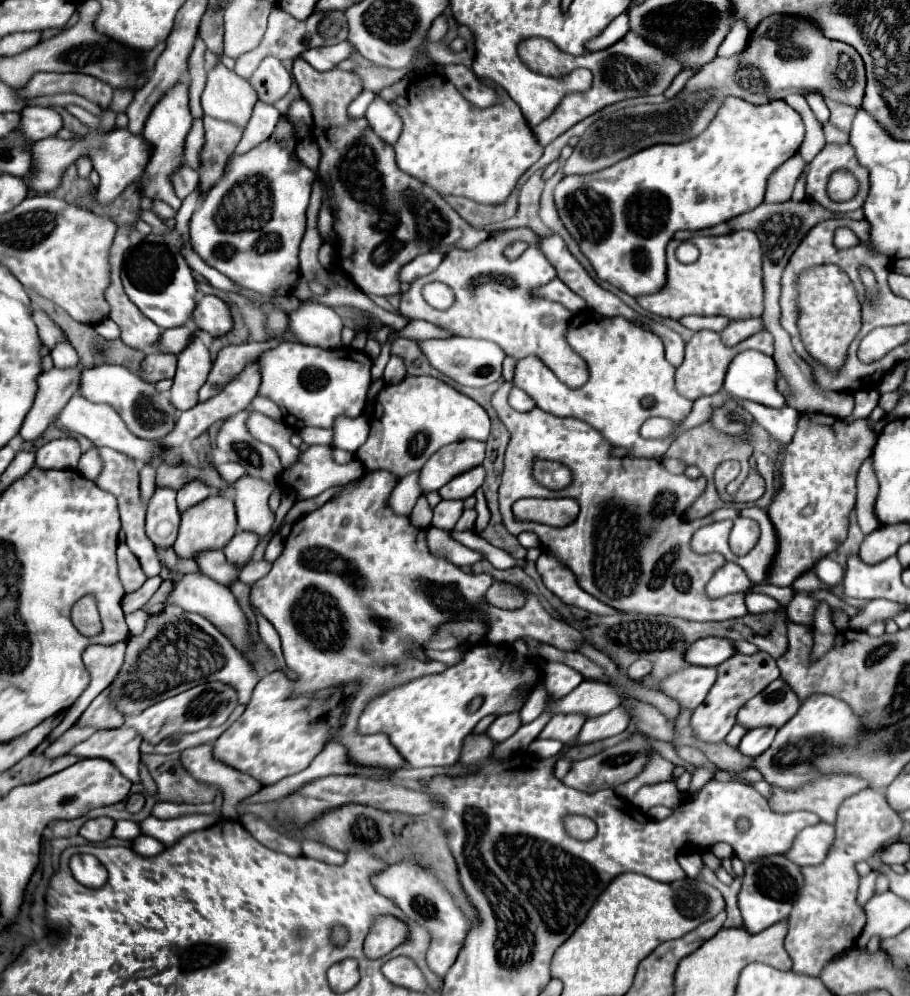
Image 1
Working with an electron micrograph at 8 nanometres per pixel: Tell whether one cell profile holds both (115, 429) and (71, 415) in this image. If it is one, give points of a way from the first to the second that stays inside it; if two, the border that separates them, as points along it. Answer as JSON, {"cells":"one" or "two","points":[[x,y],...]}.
{"cells":"one","points":[[93,428]]}

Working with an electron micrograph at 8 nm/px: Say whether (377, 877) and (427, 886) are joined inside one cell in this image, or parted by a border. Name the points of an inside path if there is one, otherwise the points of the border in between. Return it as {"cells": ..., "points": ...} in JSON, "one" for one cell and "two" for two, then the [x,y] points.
{"cells":"one","points":[[402,883]]}

